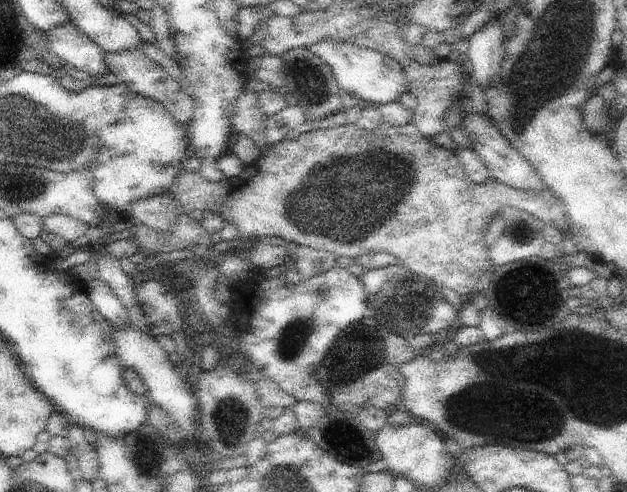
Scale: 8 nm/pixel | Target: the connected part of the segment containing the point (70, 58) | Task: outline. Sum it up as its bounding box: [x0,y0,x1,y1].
[47,23,110,78]

